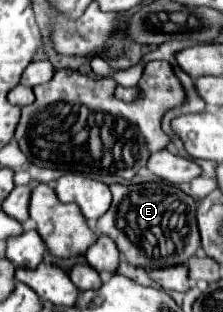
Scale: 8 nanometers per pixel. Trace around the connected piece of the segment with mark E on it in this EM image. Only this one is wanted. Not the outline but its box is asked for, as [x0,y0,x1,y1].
[98,183,200,269]

